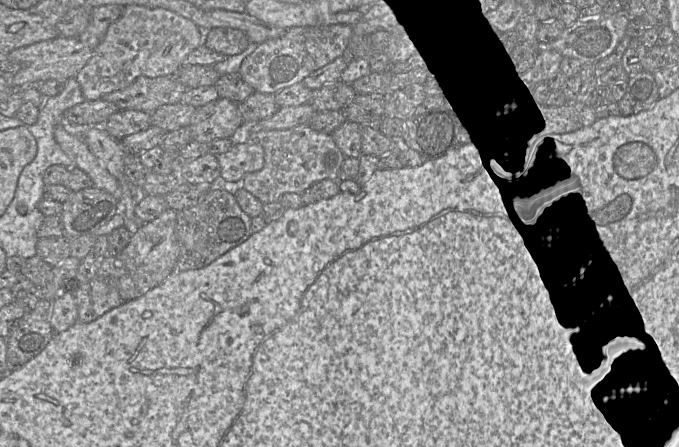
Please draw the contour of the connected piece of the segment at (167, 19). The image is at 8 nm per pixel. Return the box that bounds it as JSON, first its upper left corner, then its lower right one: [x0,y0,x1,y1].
[75,5,202,100]

